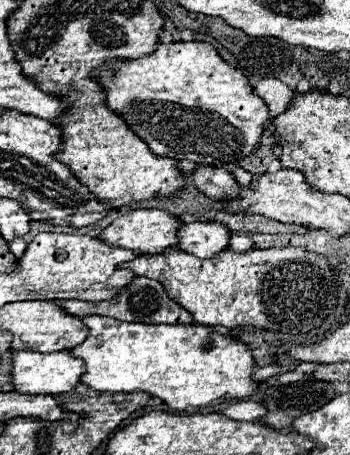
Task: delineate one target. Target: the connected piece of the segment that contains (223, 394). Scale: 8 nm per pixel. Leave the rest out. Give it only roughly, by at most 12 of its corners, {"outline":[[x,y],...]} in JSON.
{"outline":[[82,317],[68,353],[102,393],[174,411],[248,397],[254,357],[220,329]]}

